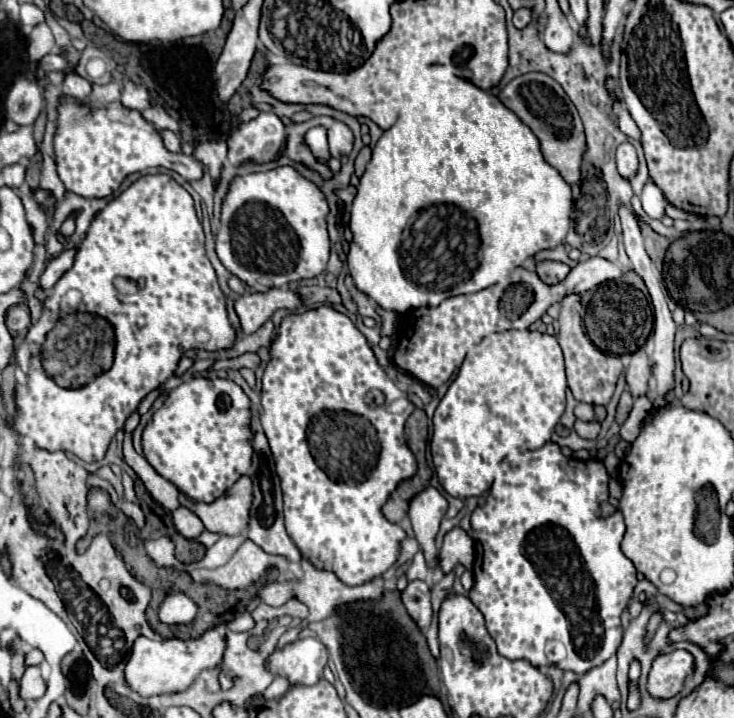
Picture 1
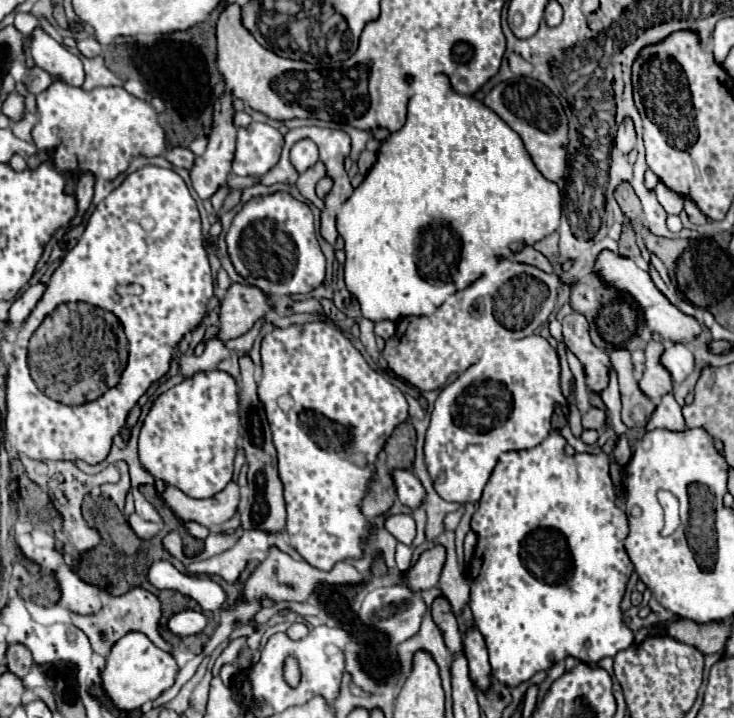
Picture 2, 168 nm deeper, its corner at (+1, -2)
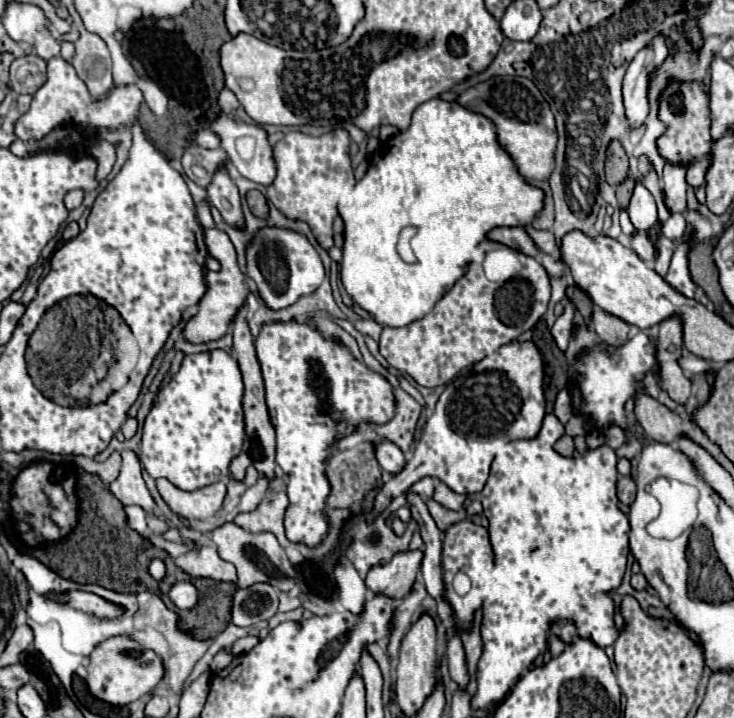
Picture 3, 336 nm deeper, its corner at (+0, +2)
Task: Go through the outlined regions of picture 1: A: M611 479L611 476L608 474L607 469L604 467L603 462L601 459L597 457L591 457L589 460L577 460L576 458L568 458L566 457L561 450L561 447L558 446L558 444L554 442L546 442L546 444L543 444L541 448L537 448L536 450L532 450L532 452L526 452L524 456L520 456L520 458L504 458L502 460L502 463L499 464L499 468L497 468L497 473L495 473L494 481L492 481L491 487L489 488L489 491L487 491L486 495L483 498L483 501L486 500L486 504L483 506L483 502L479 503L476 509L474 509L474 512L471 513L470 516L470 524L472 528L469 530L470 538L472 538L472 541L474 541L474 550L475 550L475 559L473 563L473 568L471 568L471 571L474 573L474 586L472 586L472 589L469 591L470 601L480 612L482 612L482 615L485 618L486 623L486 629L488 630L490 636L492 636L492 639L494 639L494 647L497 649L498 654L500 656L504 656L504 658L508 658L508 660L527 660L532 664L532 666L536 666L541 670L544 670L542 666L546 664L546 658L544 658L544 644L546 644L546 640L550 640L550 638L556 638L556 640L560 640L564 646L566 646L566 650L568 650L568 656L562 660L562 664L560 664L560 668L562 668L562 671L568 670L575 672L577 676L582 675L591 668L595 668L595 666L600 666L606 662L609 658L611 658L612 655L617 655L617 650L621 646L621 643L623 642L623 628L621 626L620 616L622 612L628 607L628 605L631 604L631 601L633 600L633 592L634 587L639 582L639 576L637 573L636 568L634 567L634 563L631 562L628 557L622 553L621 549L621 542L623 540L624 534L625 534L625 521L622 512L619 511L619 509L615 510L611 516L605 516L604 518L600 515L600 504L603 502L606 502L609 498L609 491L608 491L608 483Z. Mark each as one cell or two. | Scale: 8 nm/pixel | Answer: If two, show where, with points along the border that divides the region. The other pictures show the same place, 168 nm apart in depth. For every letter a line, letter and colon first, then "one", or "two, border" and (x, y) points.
A: one

